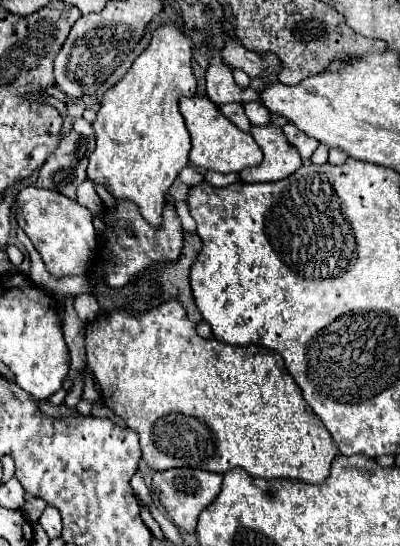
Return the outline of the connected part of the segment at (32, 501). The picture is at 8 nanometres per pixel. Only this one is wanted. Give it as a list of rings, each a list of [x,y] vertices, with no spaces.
[[[28,498],[28,502],[26,502],[26,506],[22,508],[22,512],[24,512],[24,516],[26,516],[30,522],[38,522],[38,518],[40,518],[40,514],[44,512],[46,506],[48,506],[48,504],[46,504],[42,498]]]

